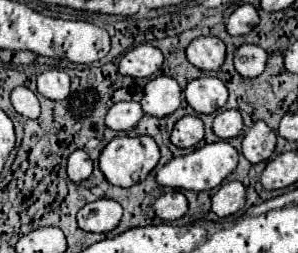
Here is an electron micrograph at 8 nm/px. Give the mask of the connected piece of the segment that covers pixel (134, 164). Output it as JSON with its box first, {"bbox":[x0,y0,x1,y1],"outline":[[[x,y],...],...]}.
{"bbox":[99,136,159,186],"outline":[[[115,136],[99,156],[99,168],[113,186],[133,186],[147,178],[159,162],[159,148],[151,136]]]}

